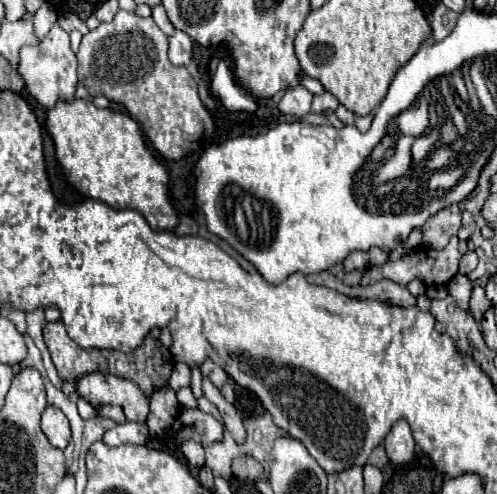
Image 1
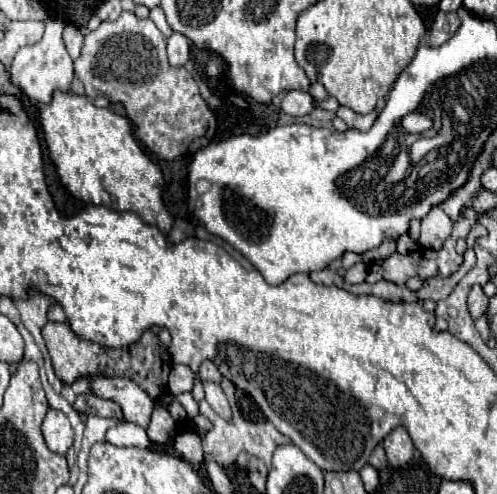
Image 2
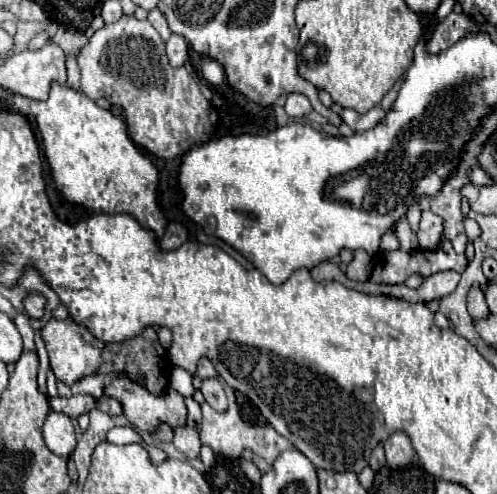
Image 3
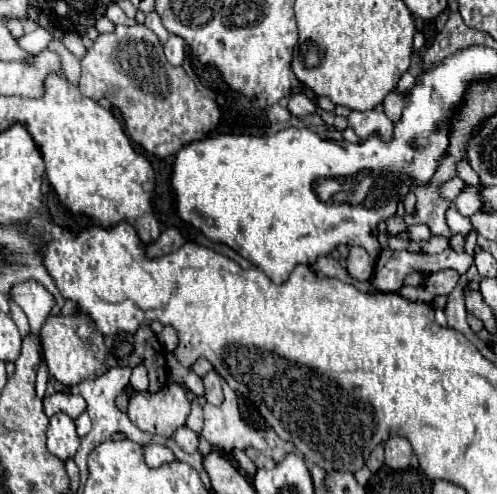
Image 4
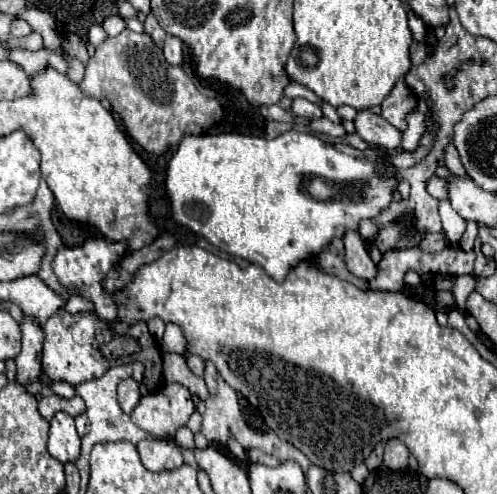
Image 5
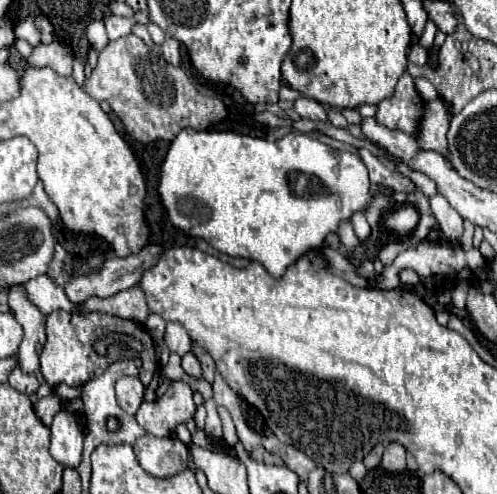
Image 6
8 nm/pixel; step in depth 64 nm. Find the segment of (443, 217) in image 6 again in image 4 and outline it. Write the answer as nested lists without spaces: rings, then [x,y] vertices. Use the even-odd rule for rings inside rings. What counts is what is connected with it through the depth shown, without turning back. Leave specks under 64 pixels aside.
[[[454,208],[448,210],[446,218],[448,218],[448,226],[454,230],[454,234],[470,234],[474,230],[472,222],[466,216],[462,216],[458,210],[454,210]]]

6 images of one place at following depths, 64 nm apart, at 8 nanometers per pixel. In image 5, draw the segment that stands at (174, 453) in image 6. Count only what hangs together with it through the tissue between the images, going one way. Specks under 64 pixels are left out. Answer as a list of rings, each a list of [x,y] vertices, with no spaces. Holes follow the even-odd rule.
[[[142,440],[138,444],[138,452],[140,452],[142,464],[152,472],[172,470],[184,464],[180,448],[168,440]]]

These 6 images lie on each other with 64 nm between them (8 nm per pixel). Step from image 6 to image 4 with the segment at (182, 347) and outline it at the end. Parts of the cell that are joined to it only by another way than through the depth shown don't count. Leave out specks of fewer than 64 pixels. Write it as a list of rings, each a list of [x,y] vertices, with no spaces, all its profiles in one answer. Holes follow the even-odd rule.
[[[166,326],[162,332],[160,332],[160,344],[164,346],[164,350],[166,352],[171,353],[174,348],[176,348],[176,344],[178,344],[178,336],[176,336],[176,330],[172,328],[172,326]]]

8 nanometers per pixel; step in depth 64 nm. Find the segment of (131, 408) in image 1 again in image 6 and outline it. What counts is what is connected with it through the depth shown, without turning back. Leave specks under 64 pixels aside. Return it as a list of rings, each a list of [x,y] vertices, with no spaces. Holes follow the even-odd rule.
[[[170,382],[166,394],[154,402],[142,402],[136,412],[136,422],[152,436],[174,436],[178,424],[186,424],[196,412],[192,388],[186,382]]]

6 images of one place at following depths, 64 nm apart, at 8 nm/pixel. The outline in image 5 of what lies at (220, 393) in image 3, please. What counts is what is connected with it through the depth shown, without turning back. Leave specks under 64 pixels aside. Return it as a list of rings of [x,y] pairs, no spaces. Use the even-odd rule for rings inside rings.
[[[206,362],[204,380],[206,380],[206,386],[208,386],[208,392],[210,392],[210,396],[214,396],[214,394],[216,394],[216,388],[218,388],[218,384],[216,384],[216,376],[218,376],[218,372],[216,372],[216,366],[214,366],[212,362]]]

